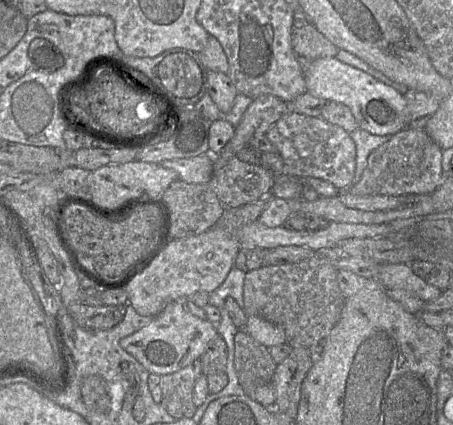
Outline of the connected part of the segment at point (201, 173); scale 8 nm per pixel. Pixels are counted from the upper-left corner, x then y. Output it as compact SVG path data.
M204 153L191 158L175 158L160 163L178 174L179 180L193 184L207 184L214 171L214 156Z

